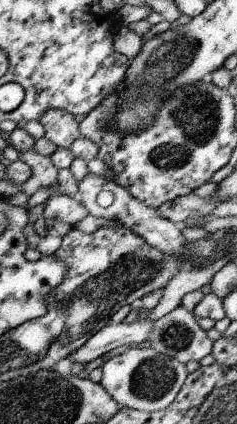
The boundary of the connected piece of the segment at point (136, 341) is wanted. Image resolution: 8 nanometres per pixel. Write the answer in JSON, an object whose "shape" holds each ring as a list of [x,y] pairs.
{"shape":[[[138,319],[131,324],[113,324],[100,329],[89,341],[86,341],[79,349],[69,354],[65,359],[60,359],[51,367],[55,372],[63,376],[71,374],[73,362],[87,364],[97,357],[103,357],[111,349],[120,345],[139,346],[151,333],[152,323]]]}

